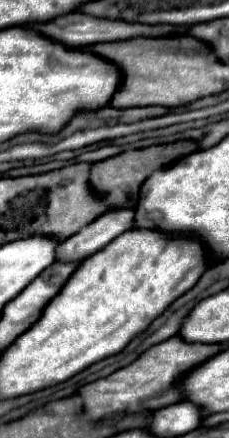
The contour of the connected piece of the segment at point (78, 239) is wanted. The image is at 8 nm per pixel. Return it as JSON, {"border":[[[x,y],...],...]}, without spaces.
{"border":[[[111,209],[103,213],[99,219],[83,227],[83,231],[75,233],[71,239],[65,239],[61,243],[61,253],[57,261],[77,261],[93,255],[103,245],[129,231],[133,219],[135,209]]]}

